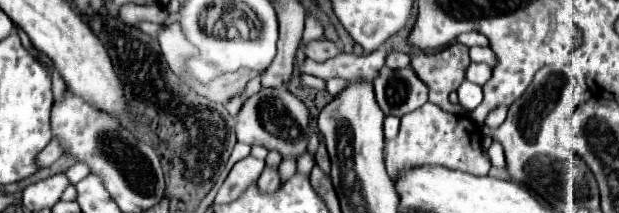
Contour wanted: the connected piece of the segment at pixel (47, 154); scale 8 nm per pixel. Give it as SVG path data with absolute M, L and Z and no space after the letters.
M52 141L52 143L48 143L48 145L38 153L36 165L38 165L38 167L50 167L60 155L62 155L62 149L58 149L58 143Z

